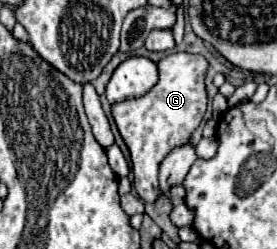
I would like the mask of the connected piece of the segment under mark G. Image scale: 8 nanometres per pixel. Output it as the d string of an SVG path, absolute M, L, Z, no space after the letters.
M187 51L169 53L159 59L157 69L159 81L141 99L125 99L111 105L117 129L131 153L135 175L133 187L145 203L153 203L159 197L157 173L161 159L165 159L173 147L181 147L181 143L191 139L191 133L199 127L207 109L205 73L209 69L209 61L203 55L193 55Z

